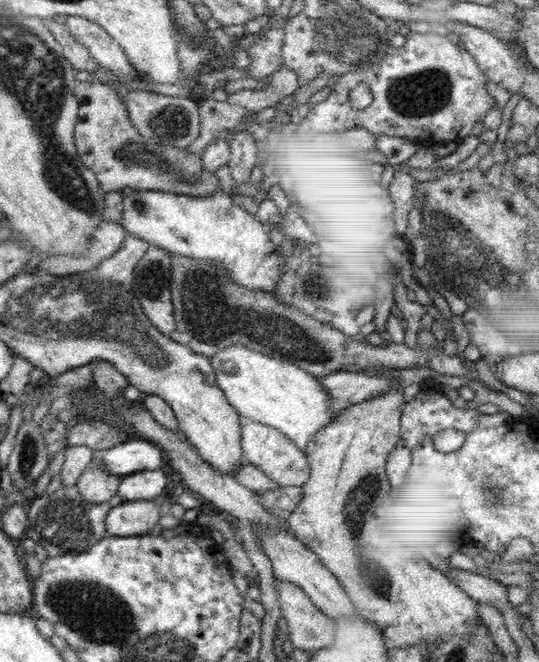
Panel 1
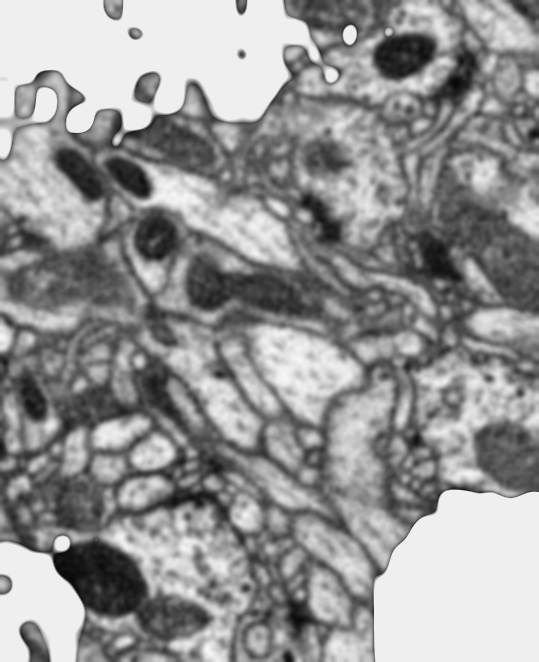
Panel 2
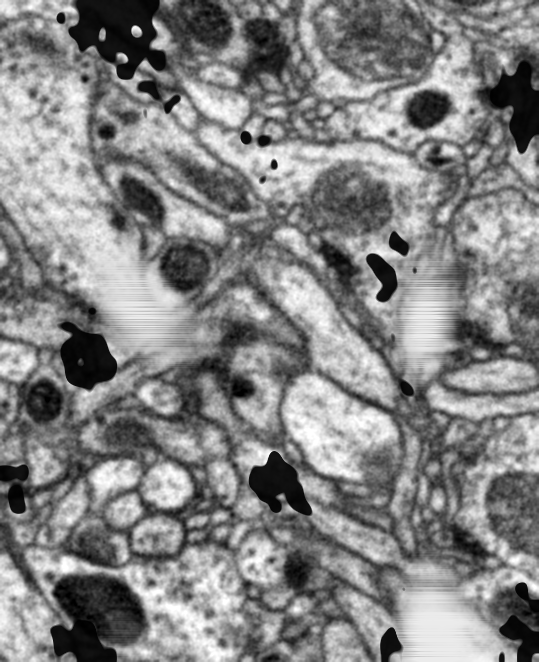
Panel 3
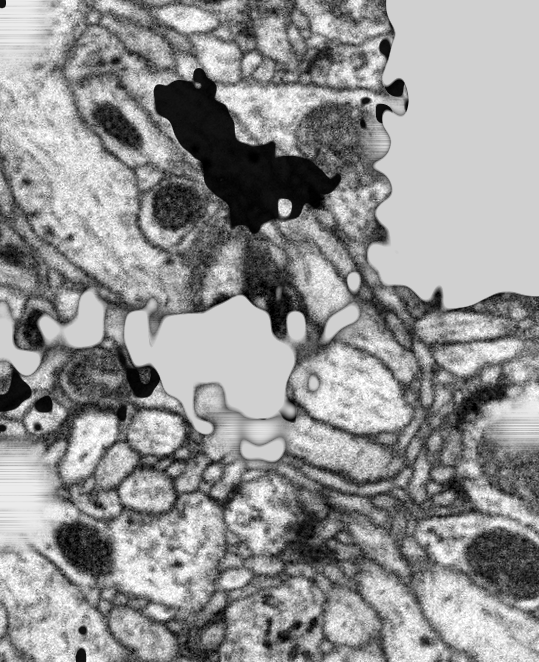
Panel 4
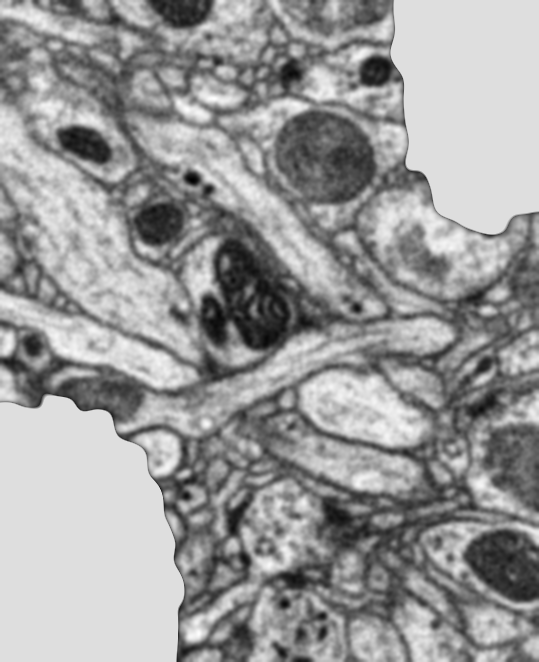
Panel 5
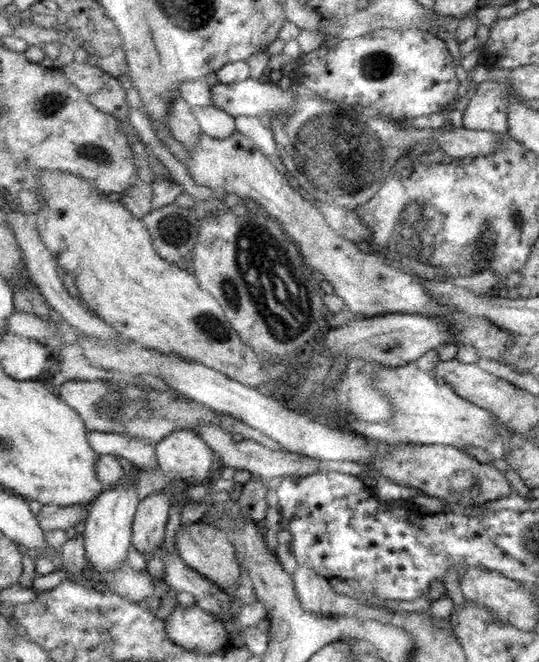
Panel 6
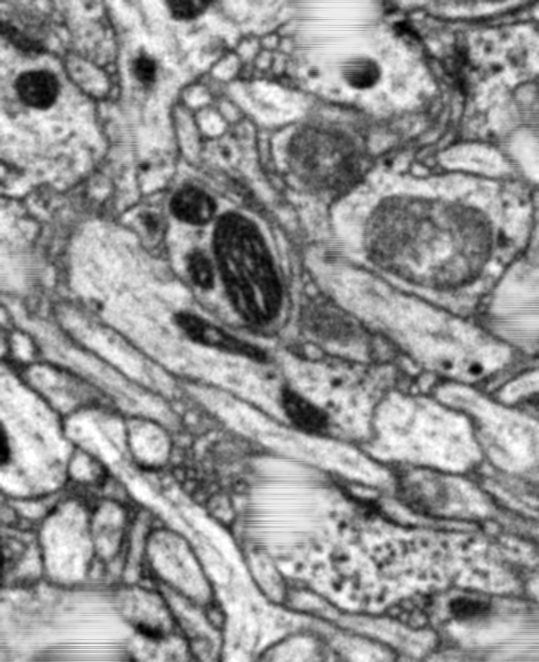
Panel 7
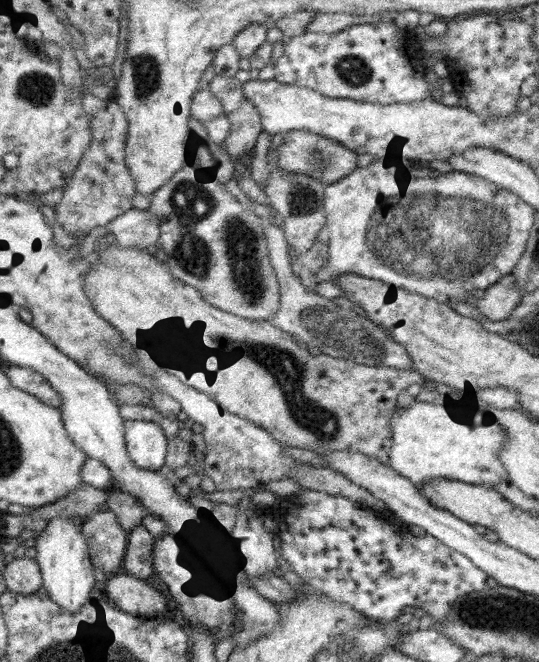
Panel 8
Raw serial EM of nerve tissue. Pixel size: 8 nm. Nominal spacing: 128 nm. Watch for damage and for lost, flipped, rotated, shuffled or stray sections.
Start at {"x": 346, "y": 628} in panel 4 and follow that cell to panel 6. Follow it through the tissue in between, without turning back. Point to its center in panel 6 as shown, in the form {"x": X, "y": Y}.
{"x": 436, "y": 651}

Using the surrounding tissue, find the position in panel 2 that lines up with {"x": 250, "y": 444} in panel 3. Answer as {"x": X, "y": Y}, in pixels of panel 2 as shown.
{"x": 236, "y": 403}

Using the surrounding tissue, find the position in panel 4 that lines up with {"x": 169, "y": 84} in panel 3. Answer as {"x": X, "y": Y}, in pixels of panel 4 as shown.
{"x": 161, "y": 30}

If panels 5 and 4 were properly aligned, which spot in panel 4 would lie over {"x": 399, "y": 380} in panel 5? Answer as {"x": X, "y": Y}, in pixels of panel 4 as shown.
{"x": 404, "y": 372}

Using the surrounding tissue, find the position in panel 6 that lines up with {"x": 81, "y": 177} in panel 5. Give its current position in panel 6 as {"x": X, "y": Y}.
{"x": 97, "y": 190}

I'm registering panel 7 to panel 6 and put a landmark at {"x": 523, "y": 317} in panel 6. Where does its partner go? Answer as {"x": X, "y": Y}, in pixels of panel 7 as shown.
{"x": 497, "y": 332}

